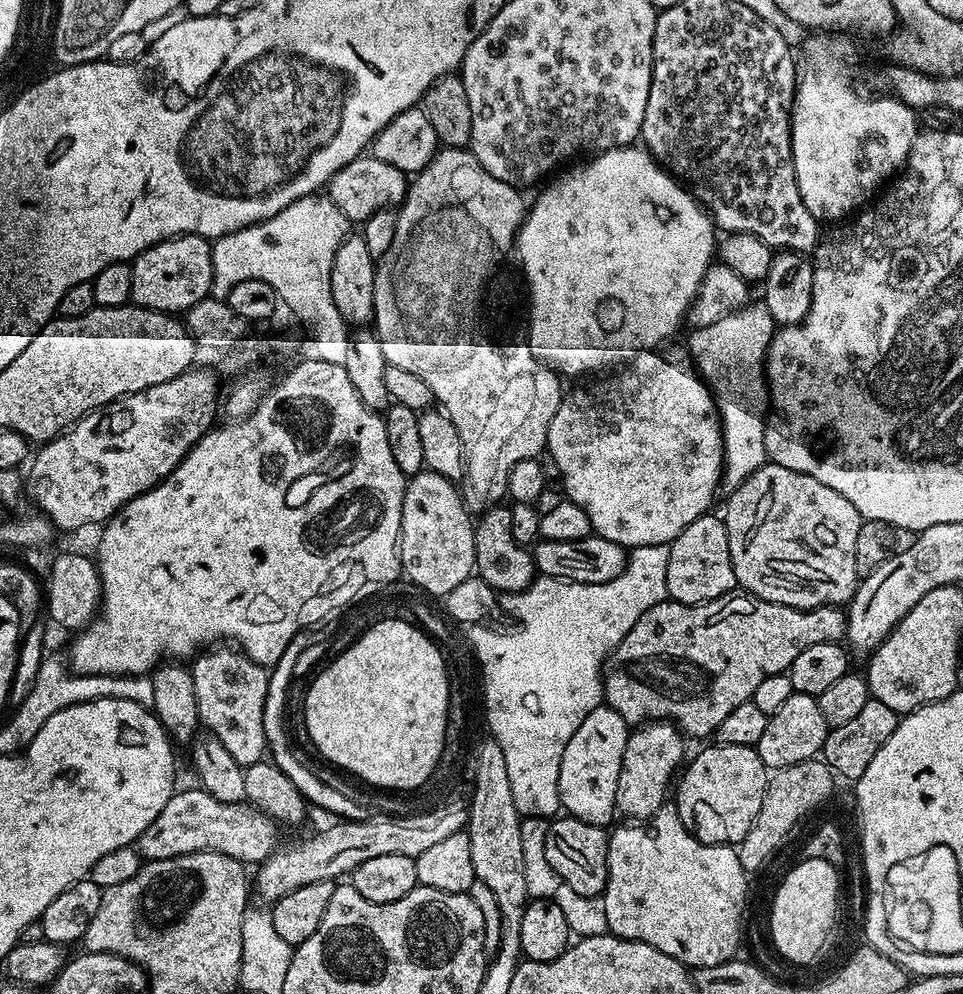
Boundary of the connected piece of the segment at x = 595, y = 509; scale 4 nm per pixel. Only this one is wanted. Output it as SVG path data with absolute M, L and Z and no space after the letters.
M683 347L671 348L667 349L668 356L664 350L638 352L615 374L593 379L596 380L593 384L588 384L585 388L576 388L569 396L567 393L560 401L558 414L554 414L554 422L550 422L548 427L546 452L547 455L552 455L552 460L560 471L560 480L564 483L563 495L582 506L582 510L586 510L586 518L590 518L590 526L595 535L610 538L610 542L618 542L629 550L642 546L671 544L674 538L678 538L678 534L682 534L682 530L686 530L686 526L690 526L690 522L694 522L711 509L708 507L716 496L716 487L721 487L724 475L724 425L720 423L720 413L716 410L716 398L708 385L701 380L691 355Z

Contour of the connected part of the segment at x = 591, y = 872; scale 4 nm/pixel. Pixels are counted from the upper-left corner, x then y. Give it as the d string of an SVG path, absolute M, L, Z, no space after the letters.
M560 814L549 823L545 838L547 861L550 862L562 884L577 894L599 896L608 881L608 838L604 828L582 822L567 814Z

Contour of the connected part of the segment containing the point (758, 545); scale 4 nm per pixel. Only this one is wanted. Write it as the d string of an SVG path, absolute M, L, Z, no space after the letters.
M766 462L761 468L754 470L754 474L750 474L750 478L746 478L746 482L742 482L742 486L731 489L727 495L728 501L724 504L722 519L726 526L726 534L730 538L730 562L734 566L736 583L743 591L751 592L753 596L763 600L778 602L782 606L805 610L821 608L827 604L847 605L848 601L852 599L852 595L856 593L858 583L854 550L858 543L858 530L862 523L862 517L858 514L858 510L854 510L854 506L848 499L842 498L842 494L838 494L838 490L830 490L830 486L818 482L818 478L810 478L810 474L798 474L798 470L786 470L786 466L778 466L771 462Z

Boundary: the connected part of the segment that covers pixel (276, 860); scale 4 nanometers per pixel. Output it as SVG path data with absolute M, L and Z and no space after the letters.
M443 806L433 807L433 812L428 810L418 810L413 816L380 816L366 820L345 820L332 822L329 828L324 828L321 832L316 832L306 840L300 840L297 844L288 844L277 847L276 851L260 861L254 872L254 892L261 896L261 901L275 902L281 900L290 890L296 890L298 886L310 886L310 882L326 882L327 880L336 882L347 877L362 862L367 862L369 858L376 858L378 854L406 854L407 856L417 856L422 854L422 850L427 850L437 842L442 842L445 838L450 838L450 834L458 834L465 831L468 822L468 810L451 808L446 810Z

